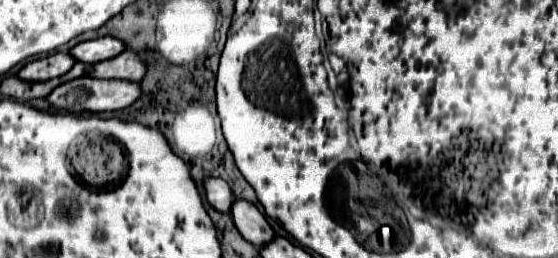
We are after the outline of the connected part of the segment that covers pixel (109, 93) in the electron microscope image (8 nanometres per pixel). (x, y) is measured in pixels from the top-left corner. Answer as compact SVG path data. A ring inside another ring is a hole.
M82 76L54 88L48 100L56 108L70 112L112 112L132 106L140 98L140 92L140 82Z

